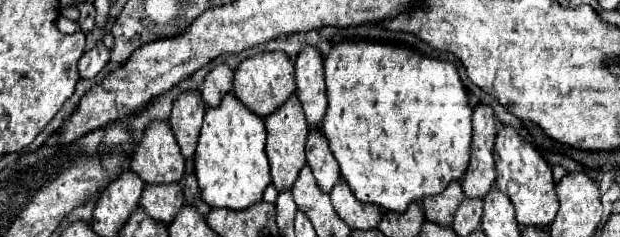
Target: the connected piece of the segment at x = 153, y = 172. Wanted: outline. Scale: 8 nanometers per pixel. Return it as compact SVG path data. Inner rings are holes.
M165 121L147 125L129 165L145 183L175 183L183 177L185 159Z

